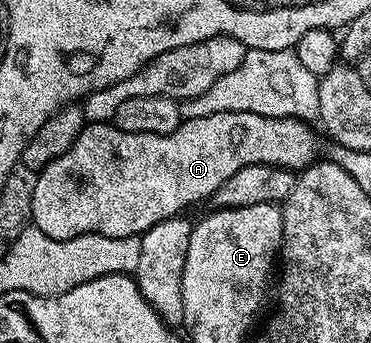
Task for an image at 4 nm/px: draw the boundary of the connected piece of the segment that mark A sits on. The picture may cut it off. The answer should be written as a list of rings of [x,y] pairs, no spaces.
[[[223,112],[222,114],[206,114],[202,118],[181,119],[178,130],[174,130],[170,134],[130,134],[126,130],[117,128],[115,123],[112,122],[106,124],[85,123],[74,142],[74,146],[70,146],[70,150],[66,150],[66,154],[54,158],[54,162],[50,162],[45,168],[35,173],[32,180],[32,224],[38,230],[42,230],[42,234],[59,240],[69,240],[95,232],[110,238],[141,237],[150,230],[150,226],[158,226],[158,222],[162,222],[166,218],[181,215],[185,211],[183,208],[188,208],[191,204],[206,199],[207,196],[208,199],[215,197],[218,186],[222,186],[222,182],[226,182],[226,178],[238,174],[238,170],[242,170],[242,166],[273,164],[279,168],[303,170],[317,163],[319,156],[316,155],[320,152],[320,140],[316,137],[316,132],[312,127],[311,123],[296,120],[293,116],[263,116],[249,112]]]

